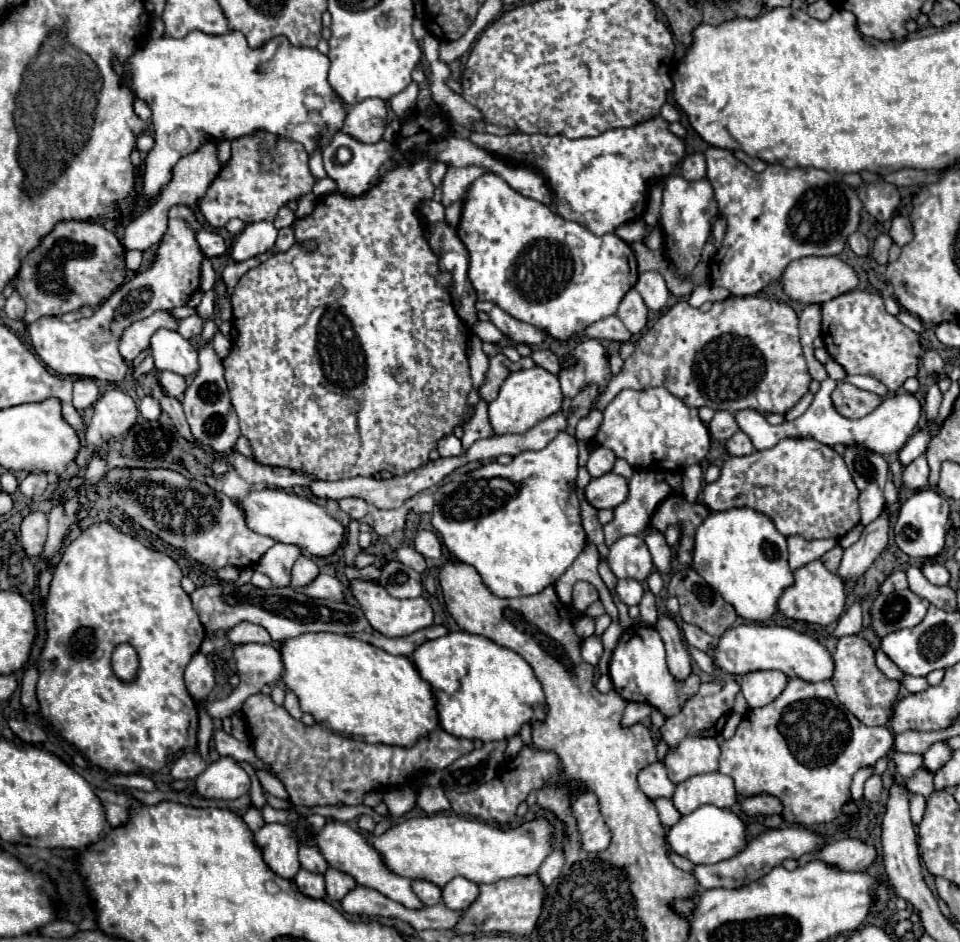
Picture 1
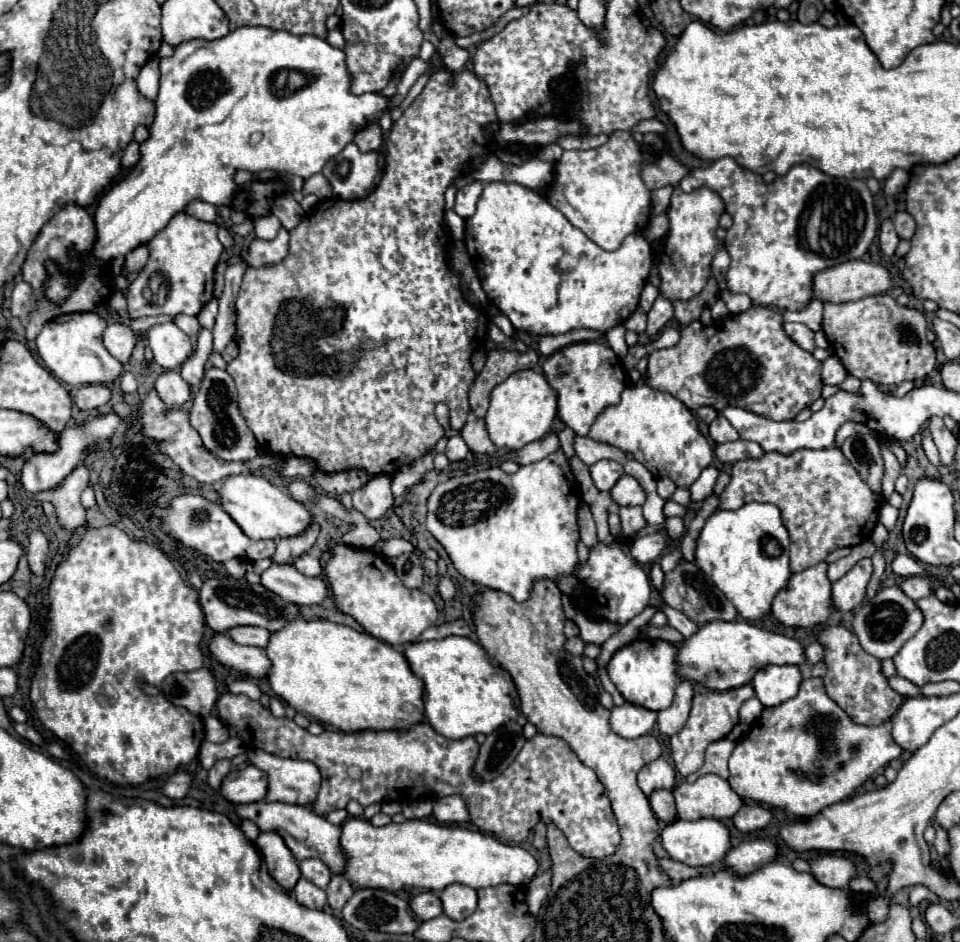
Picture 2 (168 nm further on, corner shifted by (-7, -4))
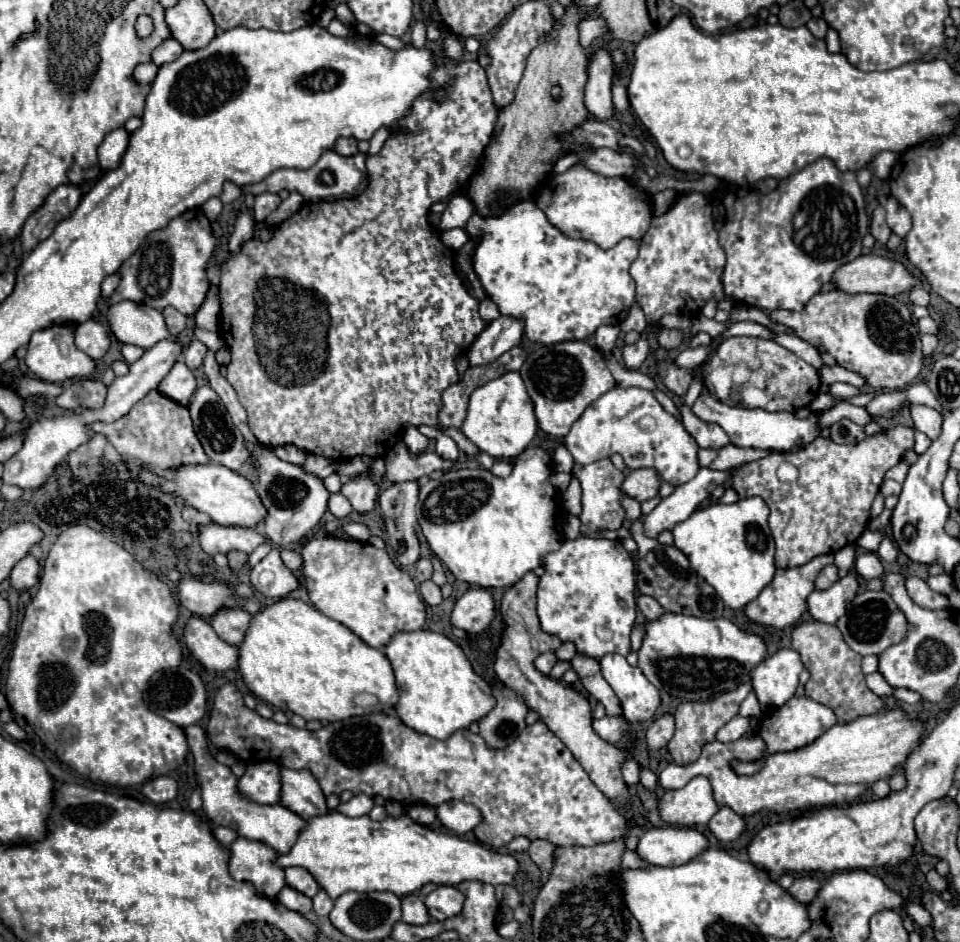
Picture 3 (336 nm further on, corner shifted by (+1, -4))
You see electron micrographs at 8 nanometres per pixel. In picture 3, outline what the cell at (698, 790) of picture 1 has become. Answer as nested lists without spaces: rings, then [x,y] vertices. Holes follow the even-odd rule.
[[[695,777],[685,787],[667,791],[659,799],[659,811],[669,825],[707,825],[719,811],[719,803],[713,799],[713,789],[707,777]]]

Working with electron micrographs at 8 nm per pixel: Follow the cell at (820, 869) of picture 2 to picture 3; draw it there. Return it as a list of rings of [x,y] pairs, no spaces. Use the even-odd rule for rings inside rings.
[[[805,873],[805,875],[801,875],[801,877],[797,877],[797,879],[793,881],[793,885],[789,887],[789,893],[791,893],[795,899],[799,899],[801,903],[809,905],[809,903],[817,897],[819,889],[821,889],[821,881],[819,881],[817,877]]]

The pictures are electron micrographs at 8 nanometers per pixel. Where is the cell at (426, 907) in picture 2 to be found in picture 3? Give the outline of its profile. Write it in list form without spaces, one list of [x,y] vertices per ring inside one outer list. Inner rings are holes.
[[[407,895],[401,899],[403,903],[403,921],[411,925],[425,925],[429,923],[429,911],[419,895]]]

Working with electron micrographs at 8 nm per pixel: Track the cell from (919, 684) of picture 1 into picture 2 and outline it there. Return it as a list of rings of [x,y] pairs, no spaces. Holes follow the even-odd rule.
[[[897,675],[889,679],[889,685],[891,685],[891,689],[895,689],[903,697],[915,697],[915,695],[919,695],[919,687],[917,685],[911,685],[911,681],[907,681],[903,677],[897,677]]]

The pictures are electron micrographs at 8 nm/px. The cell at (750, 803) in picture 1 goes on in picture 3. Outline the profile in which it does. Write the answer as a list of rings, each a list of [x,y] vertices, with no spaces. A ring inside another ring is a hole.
[[[721,807],[709,821],[709,829],[719,841],[733,841],[745,829],[745,819],[737,815],[731,807]]]

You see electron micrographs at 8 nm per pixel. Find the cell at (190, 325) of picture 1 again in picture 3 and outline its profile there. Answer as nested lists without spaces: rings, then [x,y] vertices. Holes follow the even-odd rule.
[[[173,307],[163,309],[163,317],[165,317],[165,323],[167,323],[167,327],[169,327],[173,337],[177,337],[181,331],[185,331],[187,317],[183,313],[179,313],[177,309],[173,309]]]

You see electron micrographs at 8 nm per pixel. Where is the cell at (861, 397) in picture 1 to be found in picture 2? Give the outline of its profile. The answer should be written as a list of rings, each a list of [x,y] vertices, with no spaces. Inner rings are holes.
[[[875,295],[849,303],[825,303],[823,333],[837,357],[857,379],[871,379],[883,387],[901,381],[921,381],[935,369],[935,347],[927,341],[927,321],[923,313],[901,307],[891,295]]]

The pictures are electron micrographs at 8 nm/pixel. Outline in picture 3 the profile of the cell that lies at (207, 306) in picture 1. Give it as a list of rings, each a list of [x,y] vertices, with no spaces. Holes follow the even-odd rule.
[[[193,339],[193,341],[183,349],[181,359],[183,359],[183,363],[185,363],[191,371],[195,371],[197,367],[201,367],[203,357],[205,357],[205,351],[207,351],[207,347],[205,347],[201,341]]]

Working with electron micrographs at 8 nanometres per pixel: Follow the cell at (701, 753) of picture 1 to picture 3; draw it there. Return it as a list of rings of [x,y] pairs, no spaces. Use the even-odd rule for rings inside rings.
[[[901,709],[859,717],[845,725],[833,725],[817,741],[803,749],[771,755],[767,759],[767,765],[757,775],[739,777],[731,771],[729,761],[753,761],[759,759],[765,749],[761,737],[757,737],[755,733],[747,733],[733,743],[707,743],[701,757],[691,765],[667,765],[659,775],[659,783],[665,789],[679,789],[687,785],[693,777],[705,775],[711,781],[715,801],[719,805],[731,807],[743,817],[753,815],[761,809],[781,813],[811,805],[841,805],[857,799],[873,781],[887,779],[897,765],[903,765],[907,755],[917,745],[923,727],[923,721],[907,717]]]

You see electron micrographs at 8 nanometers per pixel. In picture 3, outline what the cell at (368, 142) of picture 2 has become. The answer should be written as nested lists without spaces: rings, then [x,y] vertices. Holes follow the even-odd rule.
[[[341,137],[339,141],[337,141],[337,145],[335,145],[335,151],[339,153],[339,155],[355,155],[355,153],[359,153],[359,149],[357,149],[357,143],[359,141],[355,141],[353,137]]]

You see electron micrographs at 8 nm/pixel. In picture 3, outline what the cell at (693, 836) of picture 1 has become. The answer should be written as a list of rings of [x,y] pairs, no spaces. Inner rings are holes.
[[[651,827],[639,839],[637,853],[657,867],[677,867],[693,861],[709,847],[707,837],[695,827]]]

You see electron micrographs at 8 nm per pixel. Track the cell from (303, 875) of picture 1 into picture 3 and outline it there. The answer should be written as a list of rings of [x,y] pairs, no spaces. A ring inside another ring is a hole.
[[[289,885],[281,889],[281,893],[277,895],[277,901],[279,901],[281,905],[285,905],[287,909],[297,911],[297,913],[301,913],[301,915],[305,915],[305,913],[309,913],[309,911],[313,909],[311,899],[309,899],[307,895],[303,895],[303,893],[299,893],[297,889],[289,887]]]

